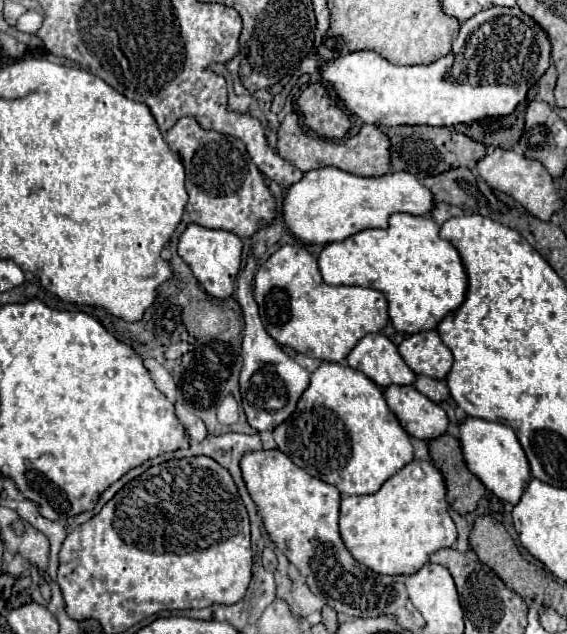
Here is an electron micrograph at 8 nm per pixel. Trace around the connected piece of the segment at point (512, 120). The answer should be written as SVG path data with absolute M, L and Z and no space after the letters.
M521 102L517 106L517 110L509 116L501 116L501 118L485 118L473 124L457 124L455 130L485 144L485 146L497 146L497 148L513 148L521 134L523 134L523 126L525 126L525 110L527 110L527 102Z

